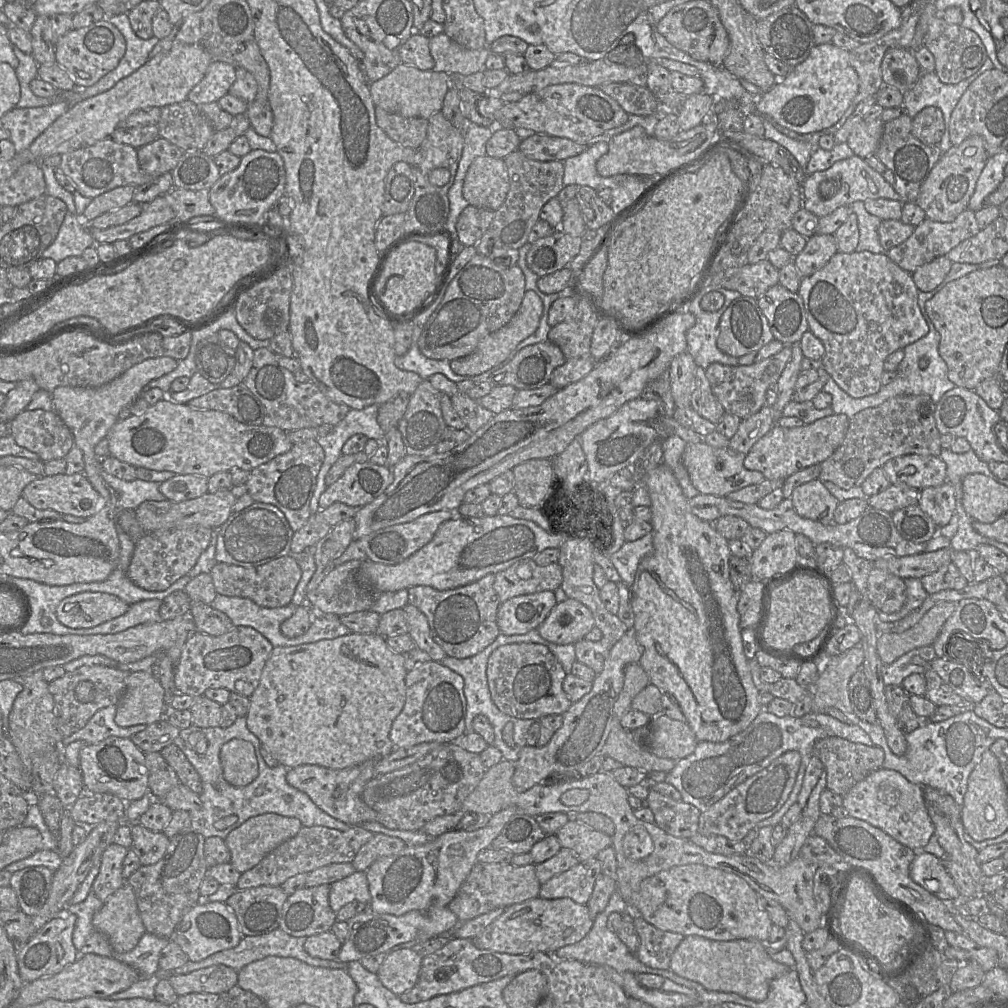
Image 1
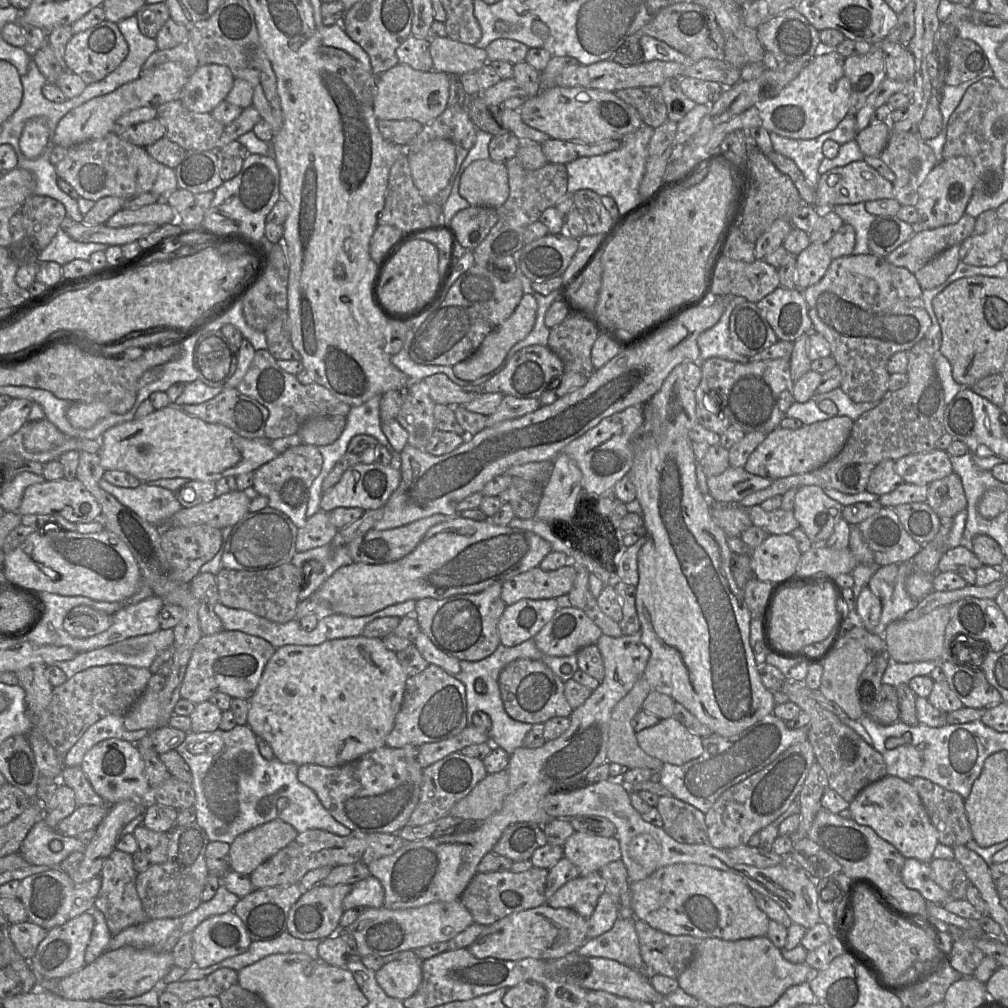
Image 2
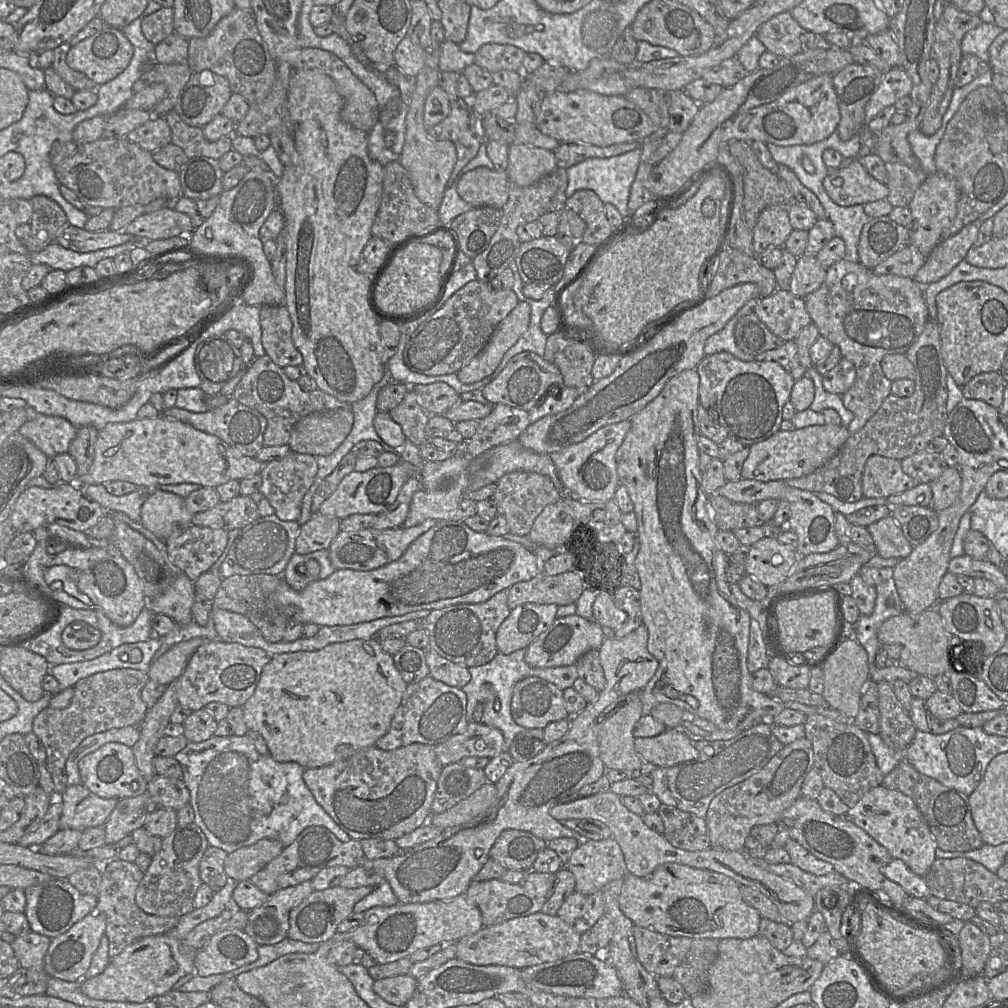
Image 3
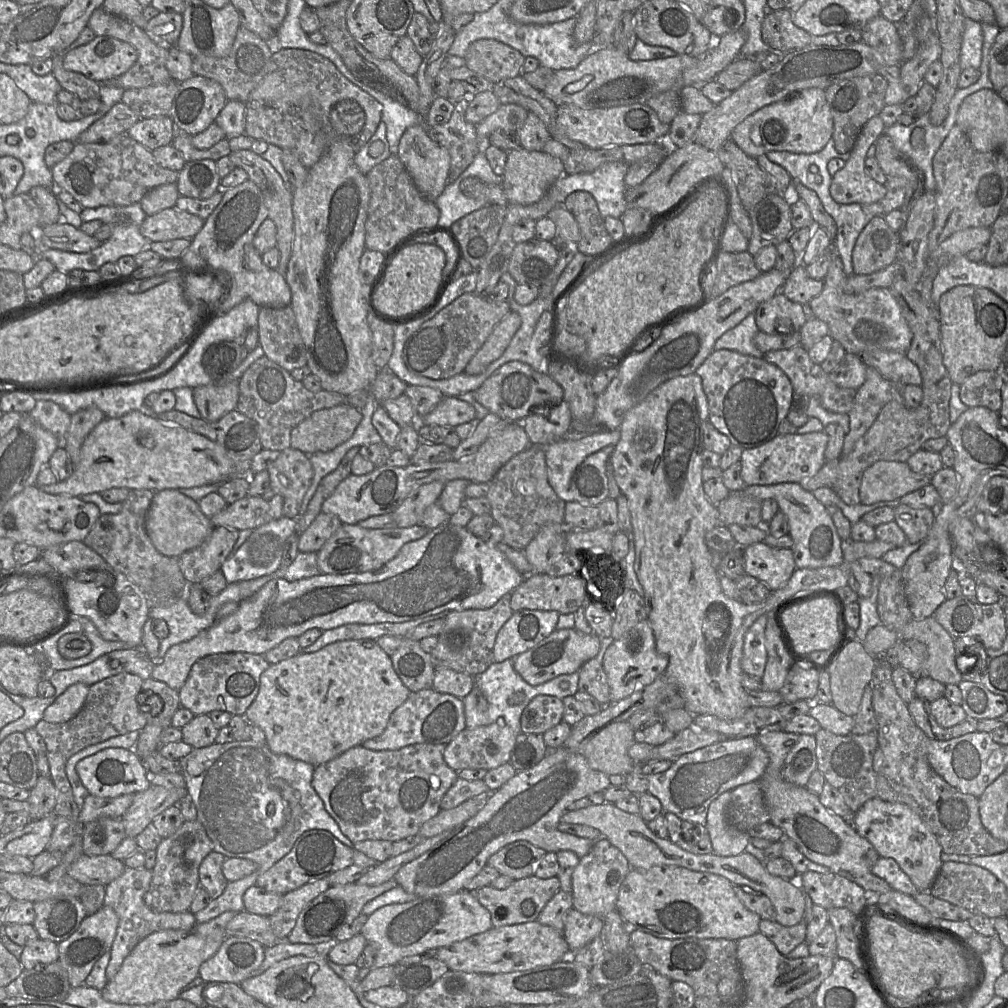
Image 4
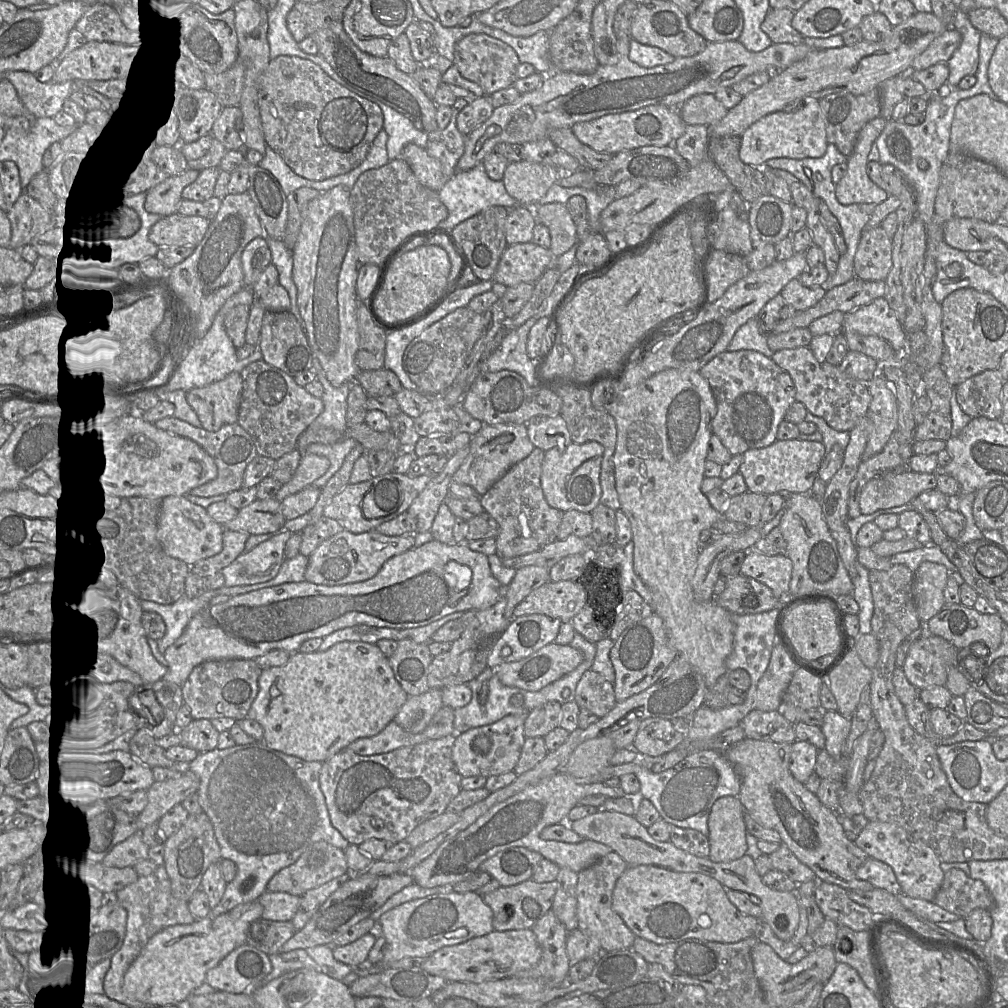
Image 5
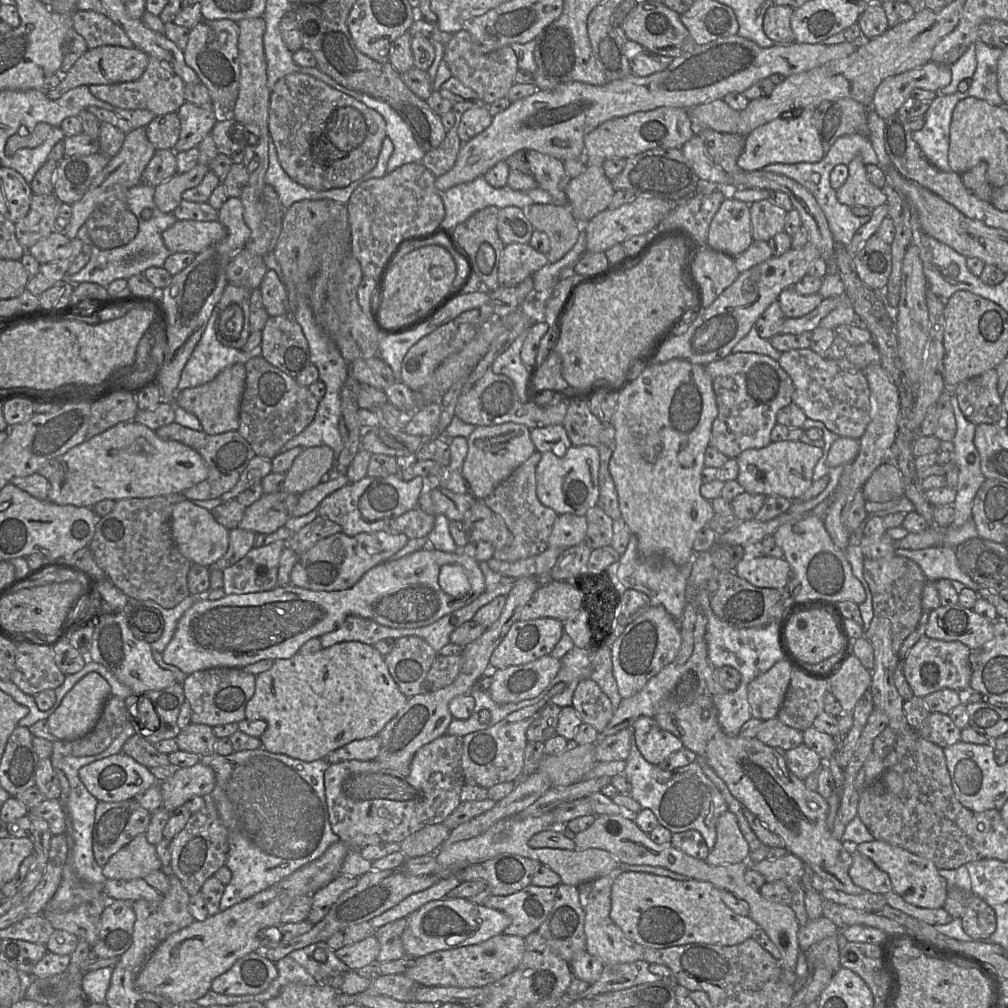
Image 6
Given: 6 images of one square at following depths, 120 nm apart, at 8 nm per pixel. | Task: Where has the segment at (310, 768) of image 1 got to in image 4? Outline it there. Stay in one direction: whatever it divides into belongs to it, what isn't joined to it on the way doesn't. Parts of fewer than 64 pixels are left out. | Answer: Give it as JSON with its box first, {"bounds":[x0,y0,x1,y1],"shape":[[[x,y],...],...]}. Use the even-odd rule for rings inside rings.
{"bounds":[312,743,458,843],"shape":[[[417,743],[405,746],[398,750],[369,750],[362,745],[354,746],[332,760],[320,764],[314,768],[312,777],[312,787],[323,801],[328,814],[338,824],[342,833],[347,836],[352,843],[364,840],[388,840],[390,842],[399,841],[419,833],[420,827],[429,819],[436,816],[441,810],[440,803],[445,793],[455,783],[458,772],[450,768],[443,758],[446,744]]]}

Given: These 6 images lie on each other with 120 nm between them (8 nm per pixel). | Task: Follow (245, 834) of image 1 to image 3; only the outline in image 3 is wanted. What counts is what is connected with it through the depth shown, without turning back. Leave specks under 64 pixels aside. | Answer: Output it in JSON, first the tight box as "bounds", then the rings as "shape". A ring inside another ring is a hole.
{"bounds":[224,838,283,881],"shape":[[[267,838],[239,848],[227,855],[224,861],[225,874],[236,881],[249,880],[281,854],[283,849],[279,841]]]}

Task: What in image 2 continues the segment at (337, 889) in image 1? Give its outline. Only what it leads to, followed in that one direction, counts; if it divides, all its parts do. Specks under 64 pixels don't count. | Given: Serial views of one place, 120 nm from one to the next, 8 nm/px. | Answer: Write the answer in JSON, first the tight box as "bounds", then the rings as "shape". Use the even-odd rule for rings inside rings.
{"bounds":[342,875,384,909],"shape":[[[370,875],[352,885],[351,891],[345,896],[342,906],[348,909],[384,908],[384,890],[381,882]]]}

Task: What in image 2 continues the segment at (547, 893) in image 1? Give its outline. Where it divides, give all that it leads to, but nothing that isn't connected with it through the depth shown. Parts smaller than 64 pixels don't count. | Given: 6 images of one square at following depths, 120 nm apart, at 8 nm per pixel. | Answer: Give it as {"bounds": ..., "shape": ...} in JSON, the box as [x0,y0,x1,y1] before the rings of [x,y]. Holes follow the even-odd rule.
{"bounds":[547,872,605,919],"shape":[[[600,872],[578,876],[561,886],[547,901],[552,908],[569,908],[585,919],[590,918],[604,892],[605,881]]]}

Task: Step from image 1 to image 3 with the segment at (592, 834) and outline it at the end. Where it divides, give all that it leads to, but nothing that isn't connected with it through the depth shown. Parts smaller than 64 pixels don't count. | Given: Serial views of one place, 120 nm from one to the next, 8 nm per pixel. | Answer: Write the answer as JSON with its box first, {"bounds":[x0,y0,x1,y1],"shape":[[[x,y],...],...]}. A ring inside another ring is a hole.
{"bounds":[566,837,627,894],"shape":[[[612,837],[604,840],[581,840],[566,867],[575,877],[575,891],[583,894],[602,890],[608,882],[624,878],[627,874],[623,852]]]}

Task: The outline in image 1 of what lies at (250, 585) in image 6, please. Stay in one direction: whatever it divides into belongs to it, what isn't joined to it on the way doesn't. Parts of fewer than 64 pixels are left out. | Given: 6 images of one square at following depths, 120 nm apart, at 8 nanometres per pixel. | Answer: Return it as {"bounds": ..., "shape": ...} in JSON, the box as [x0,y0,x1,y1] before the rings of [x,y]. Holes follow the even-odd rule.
{"bounds":[215,502,294,567],"shape":[[[254,502],[239,512],[232,512],[218,527],[215,558],[219,563],[257,567],[291,554],[293,535],[294,531],[281,510],[271,504]]]}

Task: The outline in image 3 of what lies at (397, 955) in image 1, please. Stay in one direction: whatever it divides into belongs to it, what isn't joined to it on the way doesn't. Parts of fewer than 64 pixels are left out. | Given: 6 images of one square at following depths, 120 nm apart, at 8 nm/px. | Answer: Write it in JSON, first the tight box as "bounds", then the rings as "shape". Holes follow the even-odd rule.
{"bounds":[374,974,418,1006],"shape":[[[409,974],[375,980],[374,992],[386,1002],[404,1006],[413,996],[418,981]]]}

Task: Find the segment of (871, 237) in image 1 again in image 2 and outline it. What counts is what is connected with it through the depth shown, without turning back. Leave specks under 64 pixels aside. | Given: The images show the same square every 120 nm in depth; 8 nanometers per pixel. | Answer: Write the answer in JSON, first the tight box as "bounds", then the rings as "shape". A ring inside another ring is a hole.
{"bounds":[832,202,876,254],"shape":[[[862,202],[857,204],[835,205],[832,210],[845,224],[849,224],[854,228],[855,245],[852,250],[852,254],[869,254],[868,230],[876,216],[868,213],[865,209],[865,204]]]}

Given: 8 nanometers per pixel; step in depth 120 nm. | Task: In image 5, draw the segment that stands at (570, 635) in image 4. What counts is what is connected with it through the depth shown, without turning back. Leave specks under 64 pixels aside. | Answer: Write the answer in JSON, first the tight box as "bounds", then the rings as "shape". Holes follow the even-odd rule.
{"bounds":[495,643,583,692],"shape":[[[550,643],[519,661],[495,669],[501,683],[536,692],[573,671],[583,661],[583,654],[569,645]]]}

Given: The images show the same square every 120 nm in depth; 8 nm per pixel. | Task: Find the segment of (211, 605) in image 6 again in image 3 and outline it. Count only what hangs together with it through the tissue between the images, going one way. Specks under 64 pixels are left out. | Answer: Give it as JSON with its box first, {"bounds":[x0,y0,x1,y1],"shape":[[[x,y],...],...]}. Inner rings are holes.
{"bounds":[148,520,543,686],"shape":[[[439,520],[419,536],[399,559],[374,570],[335,570],[328,578],[316,580],[301,591],[294,590],[282,578],[275,590],[277,612],[283,614],[288,623],[352,625],[420,610],[438,610],[455,604],[482,603],[518,582],[531,580],[539,572],[543,569],[536,556],[520,543],[503,536],[476,532],[461,520]],[[194,638],[173,646],[157,661],[152,661],[148,671],[149,679],[165,686],[179,679],[191,656],[206,641],[204,638]]]}

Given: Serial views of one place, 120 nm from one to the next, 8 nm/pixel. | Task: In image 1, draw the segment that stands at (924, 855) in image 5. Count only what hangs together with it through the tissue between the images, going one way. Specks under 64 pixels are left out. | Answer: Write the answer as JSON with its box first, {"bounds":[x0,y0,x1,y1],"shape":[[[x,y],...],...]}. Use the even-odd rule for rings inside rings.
{"bounds":[843,768,934,853],"shape":[[[880,768],[857,782],[843,796],[843,807],[849,816],[868,822],[890,835],[916,853],[934,834],[934,825],[928,814],[921,786],[909,782],[895,770]]]}

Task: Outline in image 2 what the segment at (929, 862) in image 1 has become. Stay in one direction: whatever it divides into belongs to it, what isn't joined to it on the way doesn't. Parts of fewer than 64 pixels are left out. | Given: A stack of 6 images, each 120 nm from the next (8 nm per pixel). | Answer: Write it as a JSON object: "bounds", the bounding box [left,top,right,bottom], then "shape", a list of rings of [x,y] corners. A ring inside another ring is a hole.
{"bounds":[901,858,955,905],"shape":[[[913,858],[906,859],[901,876],[904,885],[918,891],[927,903],[944,905],[955,900],[932,880],[929,863]]]}

